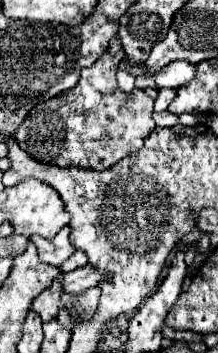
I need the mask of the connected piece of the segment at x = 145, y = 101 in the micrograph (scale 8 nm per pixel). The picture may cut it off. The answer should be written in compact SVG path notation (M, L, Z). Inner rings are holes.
M112 37L110 49L104 53L104 57L100 57L92 67L82 69L82 75L80 75L80 81L76 83L76 87L72 87L70 91L64 91L62 95L58 95L46 103L36 105L28 113L28 117L24 119L24 123L20 125L20 129L16 133L18 145L36 161L56 163L58 167L82 167L82 169L94 169L94 171L108 169L116 161L136 153L142 147L148 133L156 127L156 123L152 119L154 99L150 99L146 93L122 93L118 89L116 71L118 71L120 59L124 59L122 43L118 37Z

